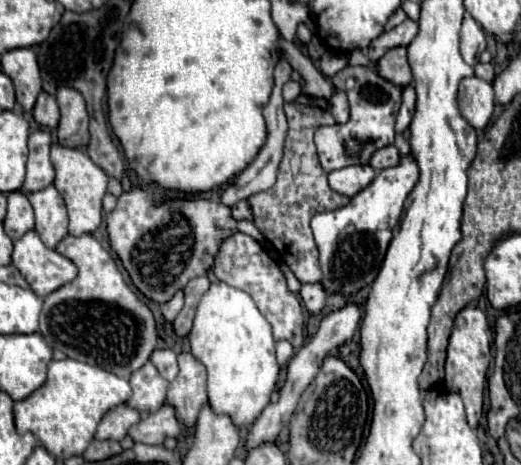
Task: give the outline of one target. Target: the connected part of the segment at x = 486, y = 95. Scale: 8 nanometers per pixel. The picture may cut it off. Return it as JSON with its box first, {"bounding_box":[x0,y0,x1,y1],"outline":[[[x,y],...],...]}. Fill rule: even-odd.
{"bounding_box":[459,75,495,129],"outline":[[[475,75],[463,79],[459,85],[459,109],[475,129],[483,129],[495,109],[493,85]]]}

